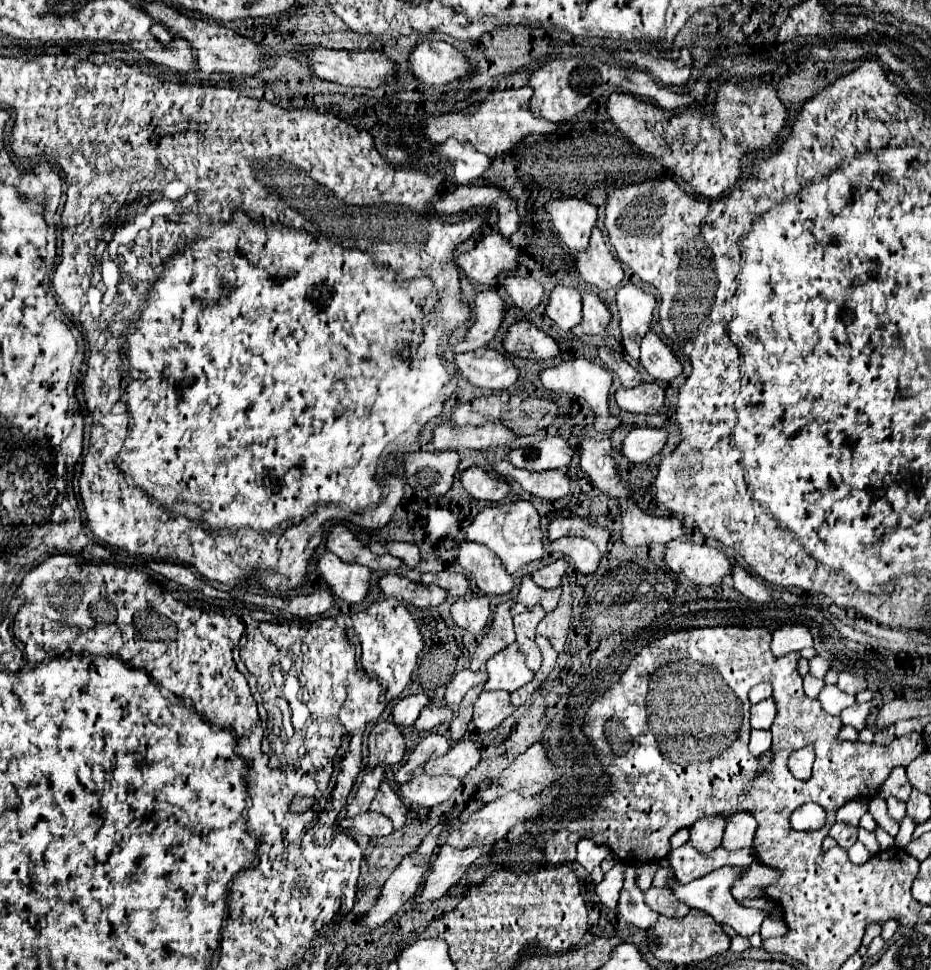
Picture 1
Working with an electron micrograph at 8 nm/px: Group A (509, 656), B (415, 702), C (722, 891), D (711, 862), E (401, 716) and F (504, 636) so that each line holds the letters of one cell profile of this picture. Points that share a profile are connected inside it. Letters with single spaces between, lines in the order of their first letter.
A
B E
C
D
F

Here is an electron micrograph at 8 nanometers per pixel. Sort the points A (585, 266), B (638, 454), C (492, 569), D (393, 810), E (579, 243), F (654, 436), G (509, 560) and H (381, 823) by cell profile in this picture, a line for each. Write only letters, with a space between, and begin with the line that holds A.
A
B F
C
D
E
G
H

